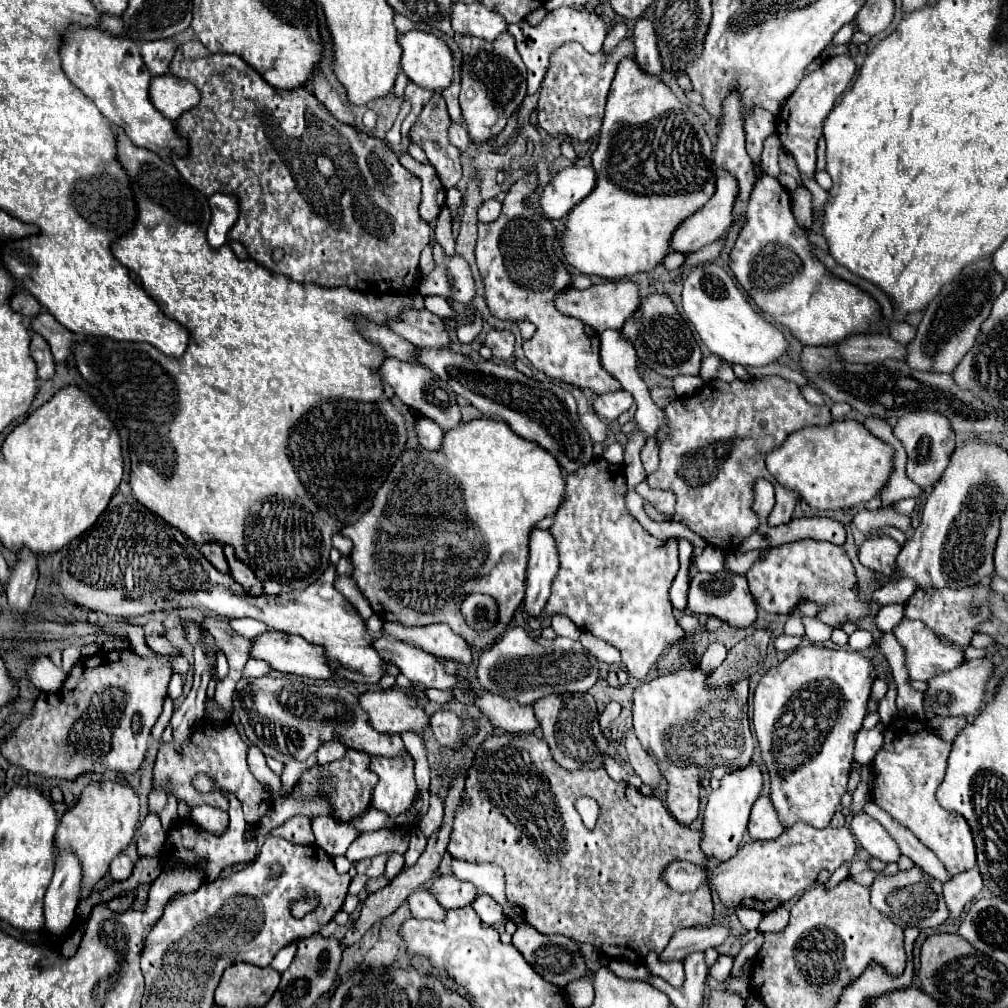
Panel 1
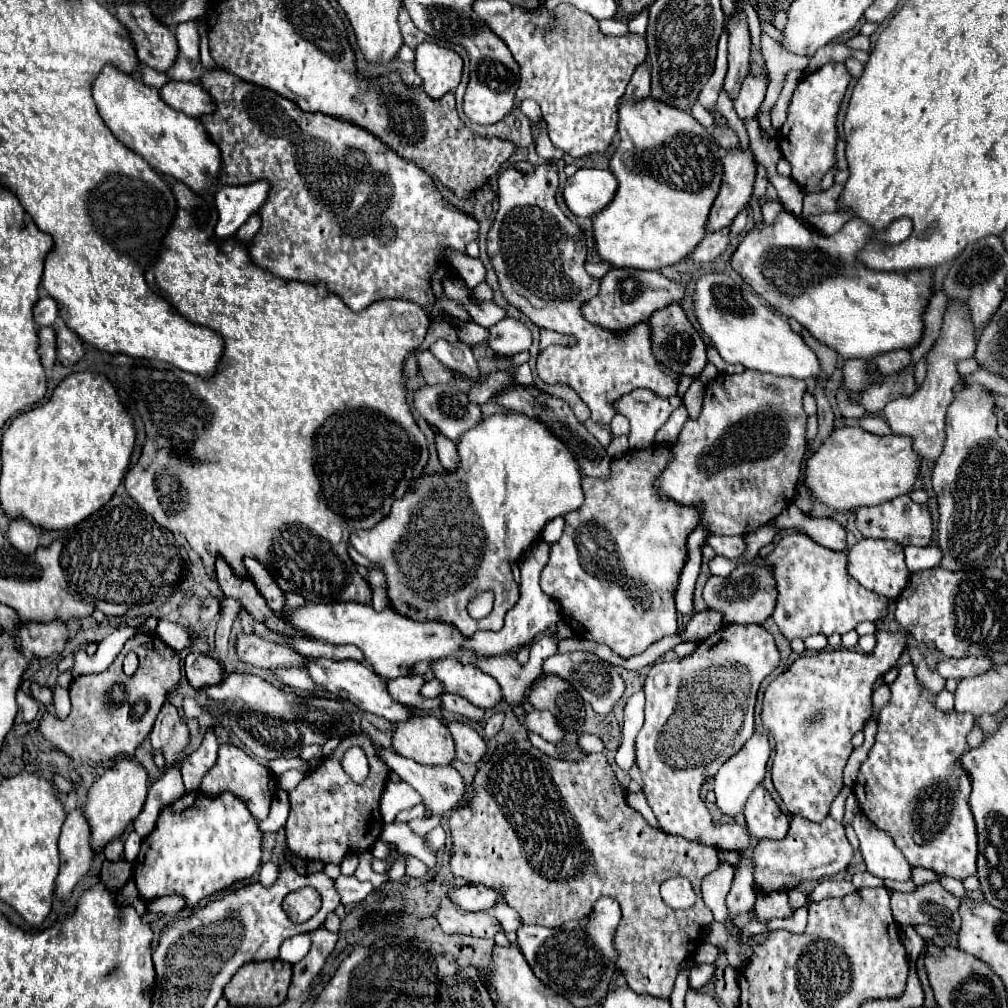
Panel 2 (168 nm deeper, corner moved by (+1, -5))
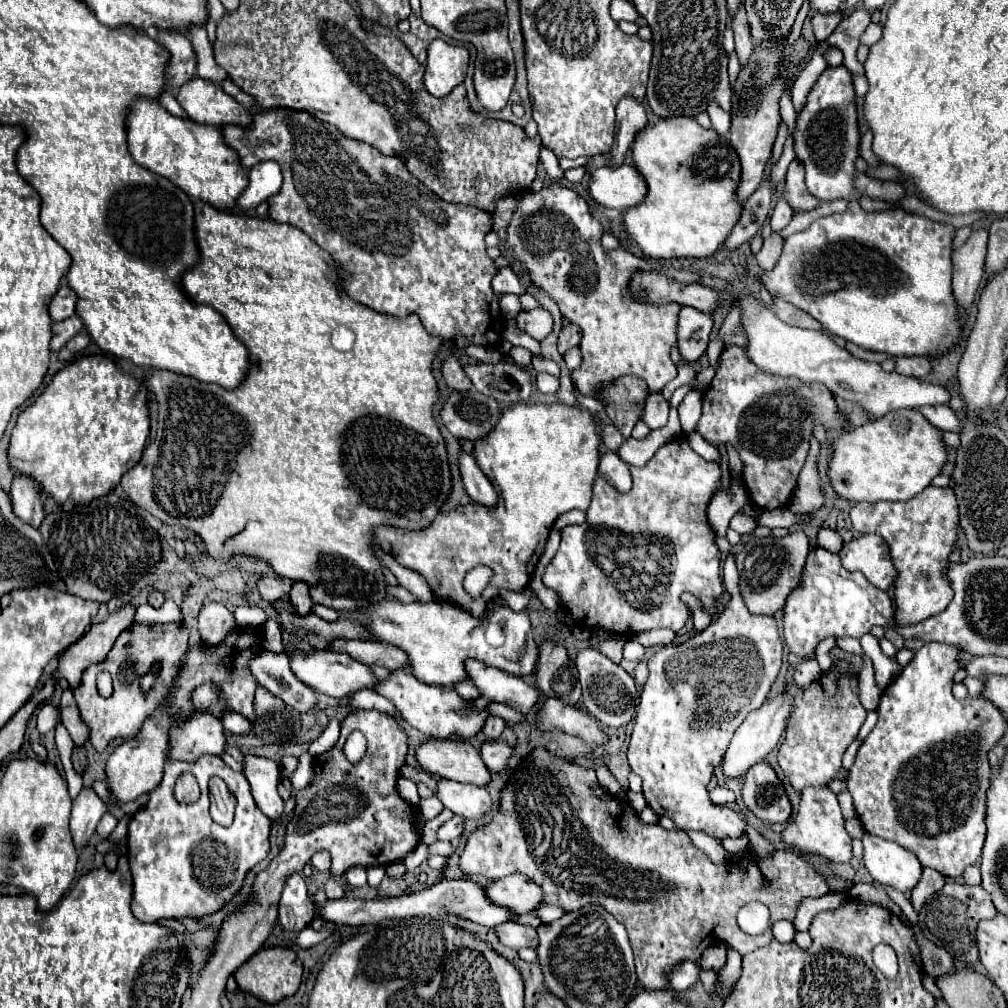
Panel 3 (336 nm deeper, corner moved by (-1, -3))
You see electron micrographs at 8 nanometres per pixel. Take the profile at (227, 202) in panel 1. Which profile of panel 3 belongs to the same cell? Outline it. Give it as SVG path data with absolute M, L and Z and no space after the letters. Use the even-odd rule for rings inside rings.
M275 161L257 163L249 171L249 185L243 191L243 195L239 197L237 205L243 211L247 211L251 207L257 207L261 201L269 199L271 195L275 195L275 191L279 191L281 181L283 181L283 177L281 177L279 165Z

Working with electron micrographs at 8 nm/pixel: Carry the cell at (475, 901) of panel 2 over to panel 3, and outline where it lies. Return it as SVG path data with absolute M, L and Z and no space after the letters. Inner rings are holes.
M521 873L493 881L487 887L487 895L491 895L495 903L511 907L511 911L519 911L519 915L533 913L543 901L541 887Z

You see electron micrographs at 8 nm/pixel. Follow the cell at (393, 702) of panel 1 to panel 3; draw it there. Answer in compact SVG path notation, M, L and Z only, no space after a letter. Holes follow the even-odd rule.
M429 739L417 749L417 763L431 775L485 787L491 773L479 751L469 741L435 741Z

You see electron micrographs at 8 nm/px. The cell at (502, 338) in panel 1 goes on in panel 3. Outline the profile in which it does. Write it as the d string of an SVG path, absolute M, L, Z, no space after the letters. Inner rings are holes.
M539 307L539 309L533 309L533 311L523 311L517 315L517 325L527 331L533 339L537 341L543 341L551 329L553 329L553 317L547 309Z

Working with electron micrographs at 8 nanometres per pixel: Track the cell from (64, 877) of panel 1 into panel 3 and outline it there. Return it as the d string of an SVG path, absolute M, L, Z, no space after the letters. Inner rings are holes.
M83 787L79 797L73 801L73 811L71 811L71 833L79 849L83 849L85 843L89 843L105 811L107 805L97 797L93 787Z

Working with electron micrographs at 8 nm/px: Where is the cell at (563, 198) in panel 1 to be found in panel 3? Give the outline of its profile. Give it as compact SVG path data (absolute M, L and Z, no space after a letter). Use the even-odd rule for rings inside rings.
M633 165L601 167L591 173L589 195L595 203L607 209L627 211L645 199L647 183Z

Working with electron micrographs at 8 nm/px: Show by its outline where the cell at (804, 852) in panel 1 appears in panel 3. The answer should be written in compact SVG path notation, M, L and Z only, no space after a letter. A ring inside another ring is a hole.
M805 787L801 795L799 813L795 819L791 819L789 827L783 831L783 841L801 851L819 853L831 859L833 863L849 863L853 857L851 837L847 835L843 823L845 821L841 817L841 807L837 803L835 793L829 787Z

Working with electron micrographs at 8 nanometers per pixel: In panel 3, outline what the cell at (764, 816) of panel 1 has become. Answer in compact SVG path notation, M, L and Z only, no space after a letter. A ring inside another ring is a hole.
M767 761L755 763L743 777L743 801L765 823L783 823L791 815L791 803L777 773Z

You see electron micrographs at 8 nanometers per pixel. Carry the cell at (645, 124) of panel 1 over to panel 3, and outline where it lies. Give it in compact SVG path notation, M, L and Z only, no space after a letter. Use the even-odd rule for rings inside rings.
M661 119L637 135L633 163L645 175L649 191L641 205L625 213L623 221L641 251L651 259L713 255L743 211L743 201L737 197L741 163L733 145L713 129L703 129L695 119Z

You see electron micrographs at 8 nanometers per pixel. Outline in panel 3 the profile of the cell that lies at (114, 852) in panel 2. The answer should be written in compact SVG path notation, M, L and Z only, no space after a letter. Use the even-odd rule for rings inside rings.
M105 813L105 815L101 817L99 825L97 825L97 833L105 839L105 837L109 837L109 833L111 833L115 827L117 827L117 819L115 819L111 813Z

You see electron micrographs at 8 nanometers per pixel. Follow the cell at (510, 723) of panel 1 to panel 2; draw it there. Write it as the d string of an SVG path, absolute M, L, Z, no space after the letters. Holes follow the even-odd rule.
M533 709L533 711L525 713L523 725L525 725L527 731L537 733L545 741L551 741L551 743L559 743L559 739L565 735L563 729L557 725L557 719L549 711L537 711L537 709Z

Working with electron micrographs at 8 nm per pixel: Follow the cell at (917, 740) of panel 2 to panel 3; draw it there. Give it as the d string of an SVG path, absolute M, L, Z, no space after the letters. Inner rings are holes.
M925 643L913 657L913 661L901 669L901 673L897 675L897 679L883 691L881 701L879 701L879 721L877 725L871 729L871 733L867 735L867 739L861 743L855 763L847 773L847 789L853 795L853 807L857 813L857 819L861 821L863 829L869 835L877 835L881 839L887 841L895 841L901 847L913 851L923 867L931 867L937 869L941 875L945 877L961 877L965 867L969 865L977 865L981 859L981 847L985 843L985 793L989 789L991 783L991 767L987 761L987 753L995 747L995 743L1003 737L1005 729L1007 729L1007 717L987 699L955 699L953 697L953 677L955 673L961 669L963 665L959 663L959 649L955 645L943 645L943 643Z

